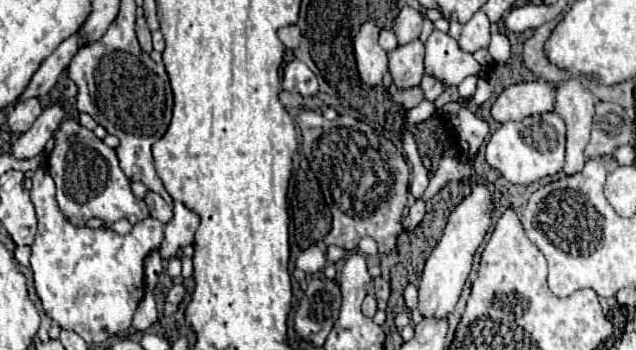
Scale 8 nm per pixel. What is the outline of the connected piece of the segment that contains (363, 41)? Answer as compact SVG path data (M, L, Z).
M366 20L354 38L354 56L358 74L364 84L382 84L382 76L388 70L388 54L378 42L380 26L374 20Z

